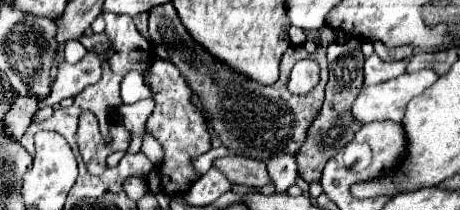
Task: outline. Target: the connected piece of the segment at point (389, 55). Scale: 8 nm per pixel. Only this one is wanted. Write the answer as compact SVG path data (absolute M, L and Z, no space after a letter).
M375 41L373 47L375 47L375 53L383 61L397 61L397 59L405 59L405 57L411 57L413 55L413 47L411 45L405 45L405 47L399 47L399 49L391 49L391 47L383 45L381 41Z

